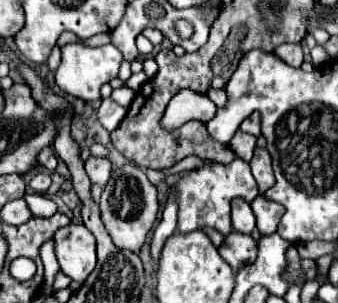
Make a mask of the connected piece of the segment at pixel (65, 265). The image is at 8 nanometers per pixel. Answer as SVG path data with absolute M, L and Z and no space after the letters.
M68 224L54 236L60 270L74 282L84 282L96 266L96 238L84 224Z

